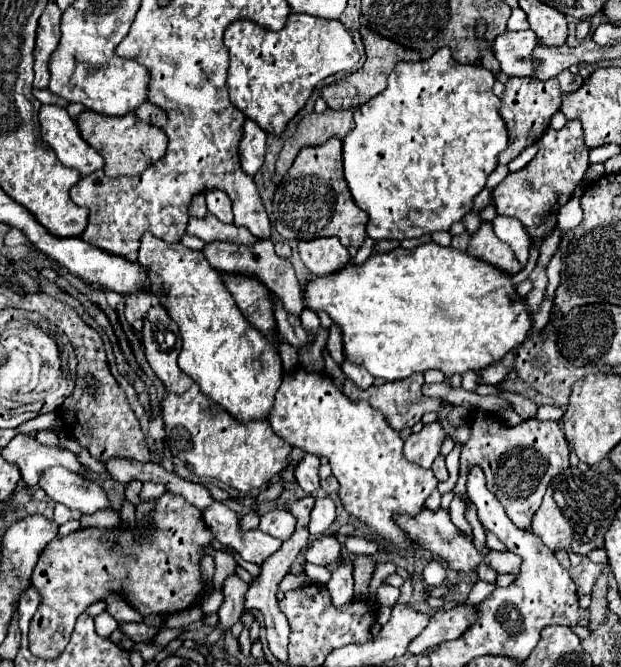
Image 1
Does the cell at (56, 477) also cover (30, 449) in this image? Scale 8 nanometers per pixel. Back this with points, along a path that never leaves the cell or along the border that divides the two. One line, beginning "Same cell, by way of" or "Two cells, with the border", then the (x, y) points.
Two cells, with the border (38, 487), (42, 475), (54, 467), (63, 467), (71, 472), (86, 476)

